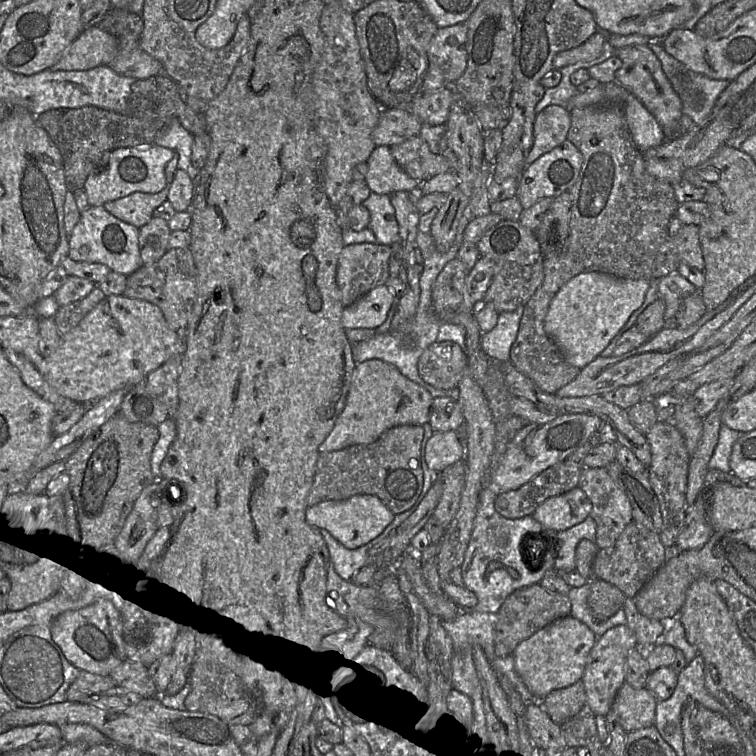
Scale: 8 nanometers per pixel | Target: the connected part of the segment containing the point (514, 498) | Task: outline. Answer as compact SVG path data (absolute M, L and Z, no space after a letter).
M565 459L534 476L516 490L496 495L496 512L507 519L532 515L550 497L566 493L578 486L582 466Z

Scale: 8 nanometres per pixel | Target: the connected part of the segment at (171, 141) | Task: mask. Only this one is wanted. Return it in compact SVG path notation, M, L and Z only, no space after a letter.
M174 119L154 141L155 144L169 148L179 155L177 167L186 171L192 180L199 171L191 163L193 140L193 135L181 125L179 119Z

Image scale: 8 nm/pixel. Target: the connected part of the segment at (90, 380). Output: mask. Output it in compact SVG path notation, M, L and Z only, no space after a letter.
M124 294L105 296L67 334L61 335L57 348L44 357L45 378L62 396L76 403L92 404L119 389L128 389L144 381L147 375L169 358L184 353L182 332L172 330L161 309L146 300L130 298Z

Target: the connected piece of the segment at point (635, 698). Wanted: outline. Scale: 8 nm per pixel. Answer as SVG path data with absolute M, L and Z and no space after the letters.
M626 682L619 689L613 707L623 729L629 733L655 725L658 700L647 689L636 689Z

